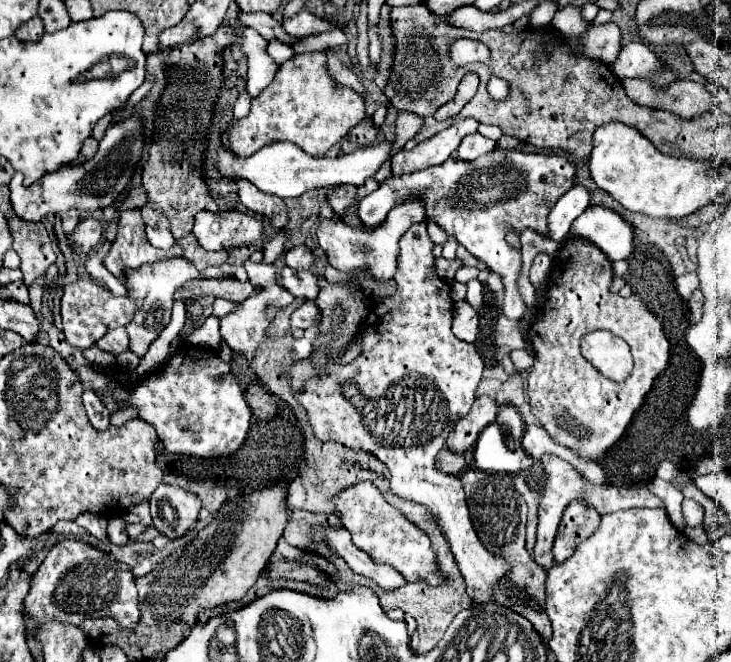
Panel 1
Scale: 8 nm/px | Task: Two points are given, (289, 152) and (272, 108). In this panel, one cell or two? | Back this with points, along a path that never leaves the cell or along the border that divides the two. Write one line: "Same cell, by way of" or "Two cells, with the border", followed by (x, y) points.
Two cells, with the border (235, 154), (239, 157), (247, 158), (256, 153), (261, 147), (269, 145), (269, 143), (291, 140), (309, 155), (324, 156)

